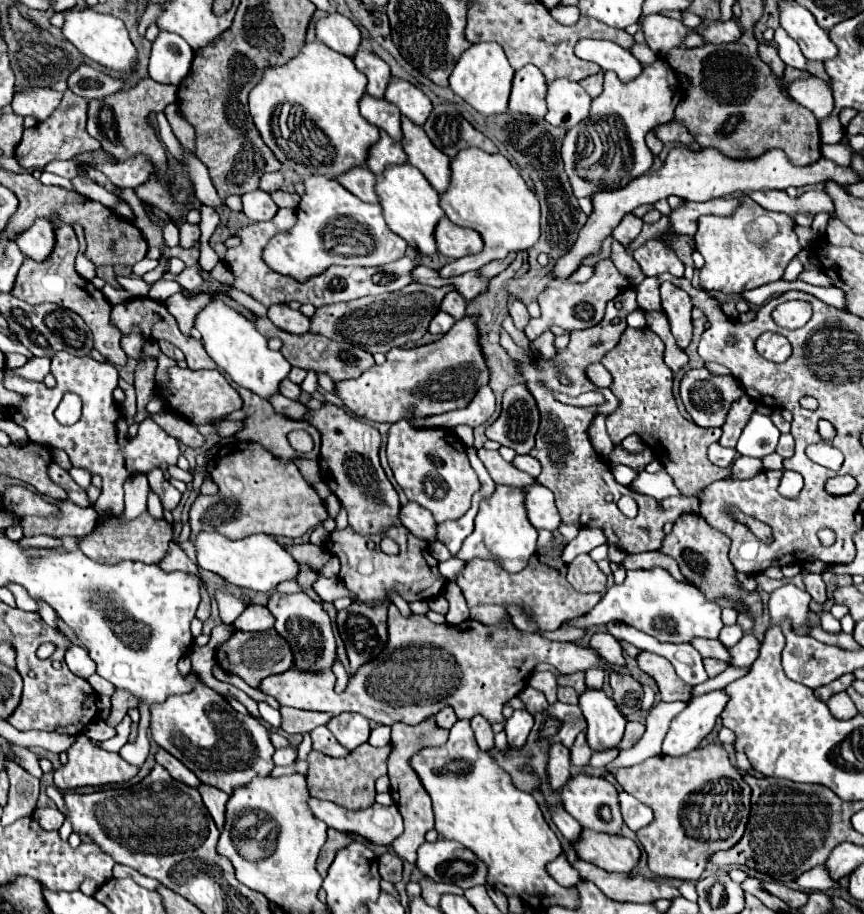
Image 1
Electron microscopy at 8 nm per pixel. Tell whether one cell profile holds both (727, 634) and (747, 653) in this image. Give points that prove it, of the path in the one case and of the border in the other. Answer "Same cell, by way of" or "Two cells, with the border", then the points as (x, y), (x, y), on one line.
Two cells, with the border (728, 650), (731, 647), (734, 647), (737, 643), (739, 643), (739, 641), (743, 638), (744, 634)

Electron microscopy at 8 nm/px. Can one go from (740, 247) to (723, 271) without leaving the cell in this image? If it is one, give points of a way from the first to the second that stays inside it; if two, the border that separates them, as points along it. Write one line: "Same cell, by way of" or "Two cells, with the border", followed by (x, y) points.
Same cell, by way of (726, 271)

